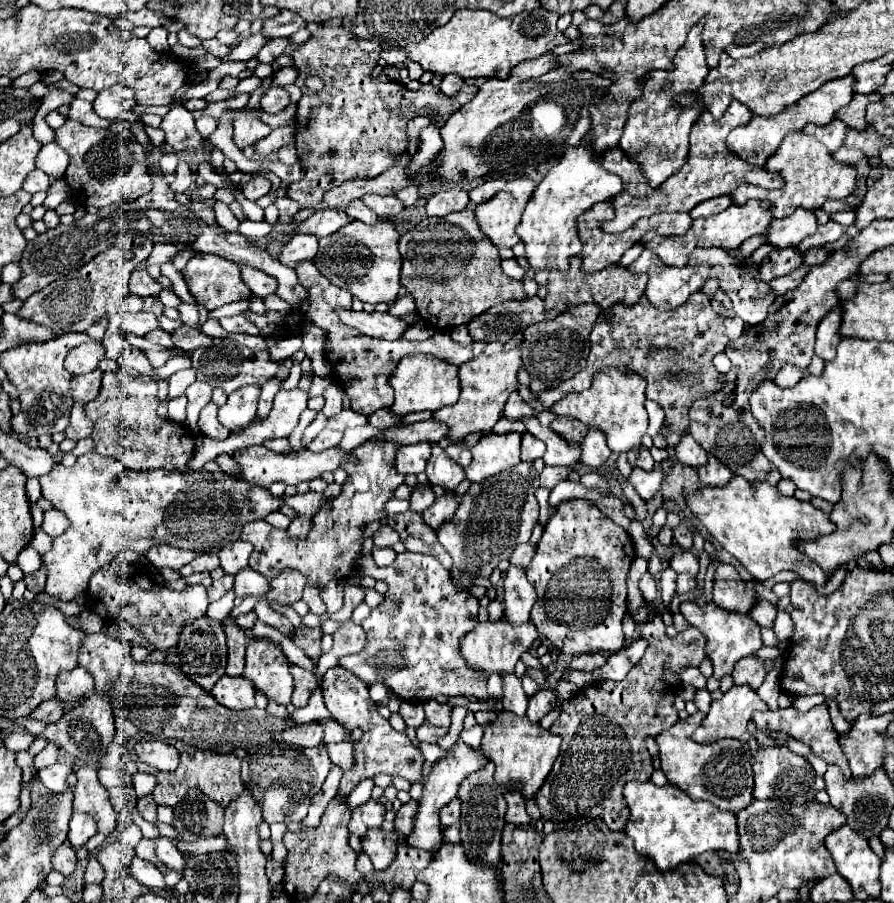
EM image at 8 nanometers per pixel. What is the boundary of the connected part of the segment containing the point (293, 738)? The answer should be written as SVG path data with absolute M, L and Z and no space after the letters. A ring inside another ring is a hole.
M307 722L291 730L285 730L281 736L285 742L297 744L297 746L315 746L323 740L323 728L319 722Z

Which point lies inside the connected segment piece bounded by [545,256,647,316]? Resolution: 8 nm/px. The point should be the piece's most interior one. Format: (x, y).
(615, 284)

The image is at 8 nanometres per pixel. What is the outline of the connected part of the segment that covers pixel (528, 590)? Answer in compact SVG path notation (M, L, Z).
M511 566L505 576L505 616L515 624L525 624L529 612L537 602L537 592L529 584L525 568Z

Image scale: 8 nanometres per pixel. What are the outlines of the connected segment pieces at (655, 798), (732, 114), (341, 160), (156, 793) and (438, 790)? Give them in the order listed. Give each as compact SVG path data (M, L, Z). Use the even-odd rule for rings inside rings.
M627 782L623 790L625 802L631 810L625 832L635 842L639 854L649 856L659 870L673 870L683 862L691 862L695 856L707 850L727 850L739 854L737 816L717 810L713 804L691 800L687 792L673 784L655 786L649 782Z
M731 100L727 112L721 118L713 118L709 110L703 110L699 120L693 124L691 130L691 148L689 148L689 158L683 164L679 172L675 172L669 180L665 180L659 188L651 188L643 176L643 172L635 166L633 160L627 160L625 152L621 148L609 148L603 154L603 168L619 174L625 182L625 192L613 198L615 204L615 220L605 222L603 230L605 232L625 232L627 228L633 226L635 220L639 218L649 218L657 212L691 212L693 206L697 206L703 200L731 194L741 184L753 184L761 188L781 188L783 178L779 174L769 174L767 168L755 168L753 164L747 164L745 160L739 160L739 156L731 154L731 150L725 144L727 134L743 124L749 124L753 118L753 112L749 108L743 108L739 100Z
M321 26L291 54L299 70L295 84L303 90L295 118L295 148L301 166L305 168L305 178L289 184L286 196L299 210L309 206L317 208L325 192L347 180L373 178L389 166L395 166L397 158L407 152L407 124L411 118L429 116L437 128L443 128L443 120L447 120L459 104L467 104L479 90L477 86L465 84L455 96L445 96L439 88L429 84L411 92L403 86L399 88L399 82L389 80L383 72L375 78L371 74L353 74L355 68L363 68L365 64L361 54L365 52L359 48L353 32L345 26ZM311 74L317 74L323 80L321 92L311 92L305 86L305 78Z
M179 742L179 754L181 754L181 762L179 762L179 768L173 772L159 772L159 770L151 770L151 766L147 766L147 772L153 772L157 778L157 786L151 794L153 802L157 806L175 806L185 796L185 792L193 786L201 788L209 798L213 798L221 806L227 806L231 800L235 800L241 794L241 790L243 790L241 760L235 754L197 750L185 742Z
M457 740L449 752L451 752L449 756L439 758L439 760L433 764L433 768L431 768L431 772L429 772L425 784L423 784L425 788L423 788L423 796L421 796L421 800L419 800L419 814L417 814L417 820L415 820L415 830L407 836L407 842L409 842L411 846L425 848L425 850L429 850L429 852L433 852L433 854L435 854L435 852L441 848L441 844L443 844L441 822L439 822L439 810L441 810L447 802L451 802L451 800L457 796L459 784L461 784L471 772L483 768L483 764L489 762L487 756L483 756L481 750L469 746L469 744L461 742L461 740Z

